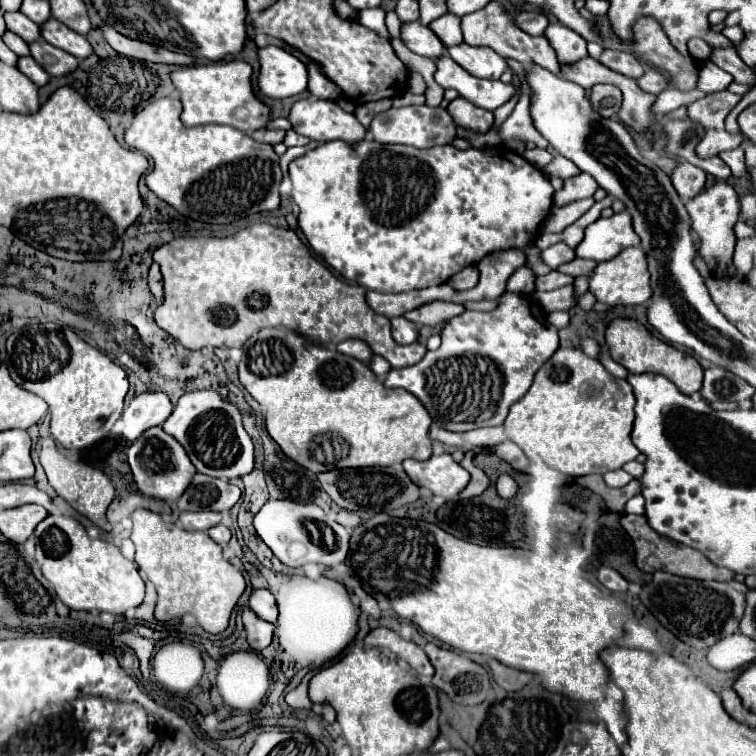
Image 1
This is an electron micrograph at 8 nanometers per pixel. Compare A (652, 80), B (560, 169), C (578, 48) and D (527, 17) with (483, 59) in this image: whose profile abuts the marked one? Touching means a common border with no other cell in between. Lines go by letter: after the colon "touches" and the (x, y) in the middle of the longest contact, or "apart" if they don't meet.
A: apart
B: apart
C: apart
D: apart

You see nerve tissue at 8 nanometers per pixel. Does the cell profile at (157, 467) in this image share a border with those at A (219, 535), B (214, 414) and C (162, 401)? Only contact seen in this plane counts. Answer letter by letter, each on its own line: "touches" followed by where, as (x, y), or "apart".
A: apart
B: touches (181, 446)
C: touches (149, 429)

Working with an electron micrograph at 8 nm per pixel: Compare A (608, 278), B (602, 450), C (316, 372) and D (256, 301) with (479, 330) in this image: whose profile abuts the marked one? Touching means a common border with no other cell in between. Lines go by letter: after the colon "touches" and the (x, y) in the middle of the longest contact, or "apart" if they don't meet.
A: apart
B: touches (531, 383)
C: touches (413, 396)
D: touches (410, 365)

